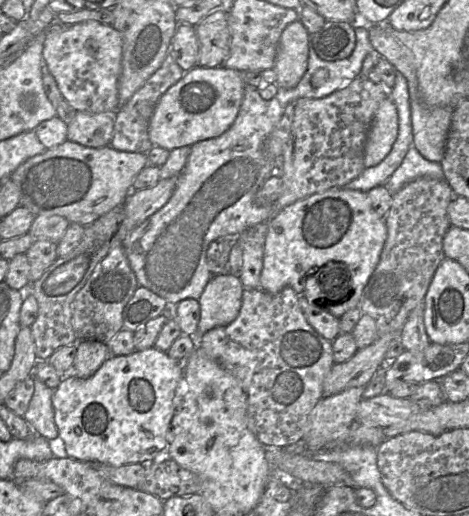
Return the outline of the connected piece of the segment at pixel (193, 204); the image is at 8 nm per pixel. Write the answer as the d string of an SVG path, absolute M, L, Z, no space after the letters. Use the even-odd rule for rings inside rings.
M358 16L355 25L356 44L347 58L337 61L320 59L311 45L310 37L307 69L295 87L279 88L275 98L263 100L257 89L253 86L245 86L239 112L227 131L216 138L196 142L191 147L183 146L169 151L169 157L160 167L159 174L160 179L178 178L172 196L162 208L134 228L122 241L122 246L135 273L139 287L149 289L164 298L167 303L177 304L185 299L198 300L213 277L206 254L209 244L225 235L238 236L246 229L260 223L265 223L268 228L268 223L273 218L273 204L259 206L255 203L255 195L260 187L272 175L277 175L274 160L270 160L264 152L264 143L280 121L287 104L302 98L324 98L348 85L359 76L364 59L374 50L369 41L368 25L364 25L364 22ZM320 68L327 70L328 77L321 86L314 88L311 84L311 77Z

